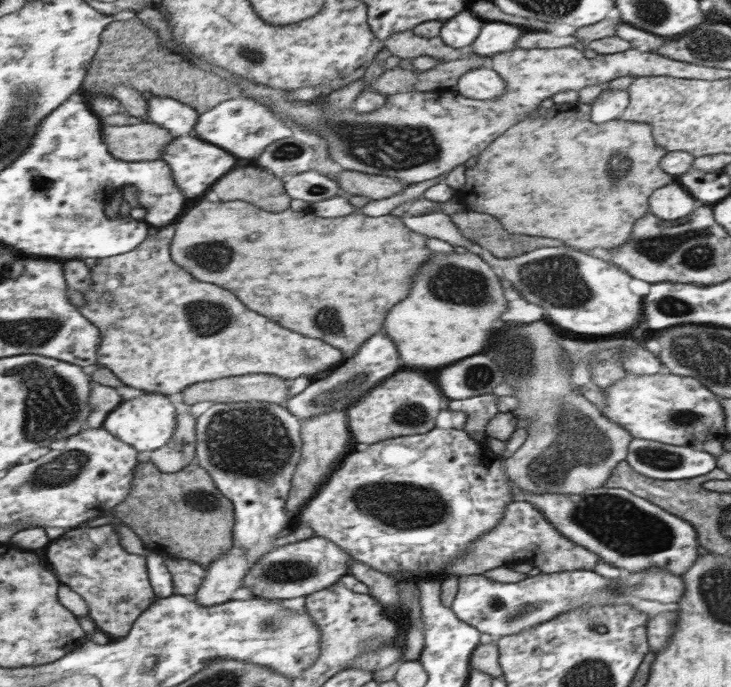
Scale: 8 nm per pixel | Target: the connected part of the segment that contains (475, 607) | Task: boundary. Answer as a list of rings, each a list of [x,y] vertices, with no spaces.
[[[581,570],[549,574],[540,572],[511,584],[493,582],[481,575],[465,575],[458,577],[457,592],[448,608],[465,624],[472,625],[480,633],[497,640],[524,630],[529,631],[536,624],[555,619],[565,612],[625,602],[624,596],[615,591],[619,582],[620,580],[606,579],[595,572]]]

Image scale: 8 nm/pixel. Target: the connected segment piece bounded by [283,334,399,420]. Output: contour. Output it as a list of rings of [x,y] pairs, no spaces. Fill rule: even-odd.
[[[375,334],[369,340],[365,340],[365,344],[354,356],[347,358],[339,367],[327,372],[324,376],[321,375],[315,380],[311,380],[303,391],[289,398],[283,406],[296,415],[299,420],[309,418],[309,416],[317,416],[317,414],[325,414],[331,410],[349,408],[366,391],[371,390],[382,380],[395,373],[397,362],[399,362],[397,350],[389,342],[389,338],[383,334]]]

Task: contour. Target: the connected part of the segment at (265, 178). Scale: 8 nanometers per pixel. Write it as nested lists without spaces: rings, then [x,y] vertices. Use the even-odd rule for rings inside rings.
[[[237,168],[225,174],[225,180],[217,180],[211,190],[223,202],[245,200],[267,212],[281,212],[290,201],[283,192],[283,182],[259,168]]]

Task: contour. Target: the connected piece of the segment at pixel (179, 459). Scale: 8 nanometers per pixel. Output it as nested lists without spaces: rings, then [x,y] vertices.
[[[190,412],[178,414],[172,438],[163,447],[150,451],[149,461],[161,472],[177,472],[195,461],[196,440],[196,418]]]

